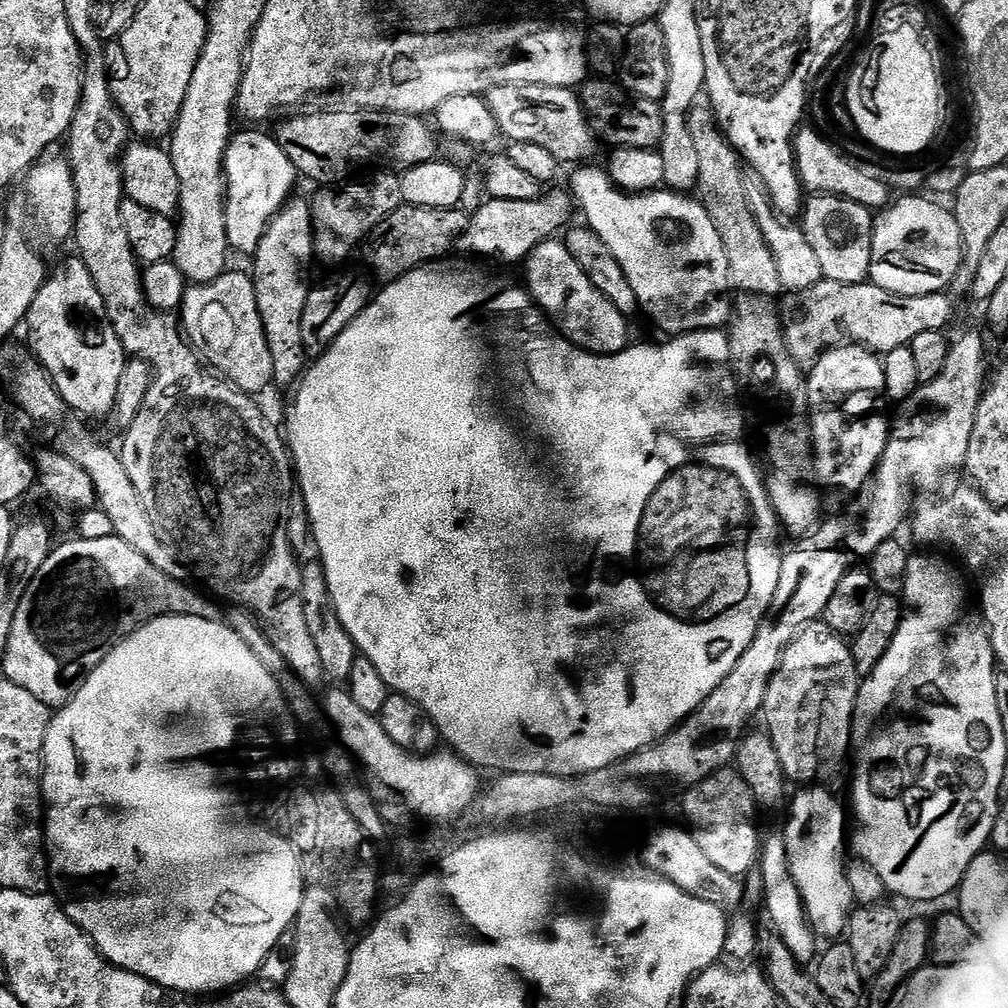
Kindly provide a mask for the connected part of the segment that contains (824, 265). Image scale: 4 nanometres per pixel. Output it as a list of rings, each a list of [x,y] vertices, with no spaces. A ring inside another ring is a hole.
[[[812,194],[803,205],[798,227],[804,233],[806,242],[810,242],[810,250],[814,250],[823,279],[862,284],[869,279],[868,271],[872,265],[873,223],[873,209],[858,206],[858,202],[850,202],[841,196]]]

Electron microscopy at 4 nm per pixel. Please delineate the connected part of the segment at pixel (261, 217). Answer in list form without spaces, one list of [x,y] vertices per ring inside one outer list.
[[[240,131],[233,135],[224,152],[224,217],[229,249],[255,252],[266,226],[293,195],[296,180],[298,173],[294,162],[290,162],[275,135]]]

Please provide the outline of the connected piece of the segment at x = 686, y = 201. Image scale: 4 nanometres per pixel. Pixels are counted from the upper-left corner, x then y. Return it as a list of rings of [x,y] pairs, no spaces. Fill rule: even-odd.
[[[580,166],[575,169],[576,172],[572,176],[571,195],[574,197],[575,203],[584,211],[587,227],[598,234],[598,238],[602,238],[602,242],[606,242],[606,246],[610,246],[610,254],[614,254],[614,258],[618,258],[618,266],[622,266],[622,274],[626,274],[626,282],[630,282],[630,290],[634,290],[634,294],[638,298],[642,312],[645,312],[658,327],[664,332],[672,332],[671,334],[703,334],[709,330],[720,330],[729,323],[730,317],[733,315],[734,308],[726,297],[720,293],[720,280],[722,282],[728,280],[728,263],[726,262],[726,250],[722,250],[722,238],[718,238],[718,230],[714,230],[714,222],[710,222],[710,214],[705,210],[699,199],[693,198],[688,194],[681,194],[671,190],[657,190],[655,192],[646,192],[643,194],[629,194],[620,191],[612,183],[612,179],[608,177],[607,171],[603,167],[588,168],[592,166]]]

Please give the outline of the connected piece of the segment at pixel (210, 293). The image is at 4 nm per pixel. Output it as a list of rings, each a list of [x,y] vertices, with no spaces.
[[[224,271],[222,275],[214,278],[209,284],[192,284],[185,291],[183,301],[179,305],[178,320],[182,325],[182,332],[187,343],[192,345],[201,361],[213,373],[219,374],[239,392],[257,394],[256,392],[262,391],[267,384],[273,383],[270,350],[266,346],[262,314],[258,314],[258,298],[254,298],[254,286],[249,273]]]

